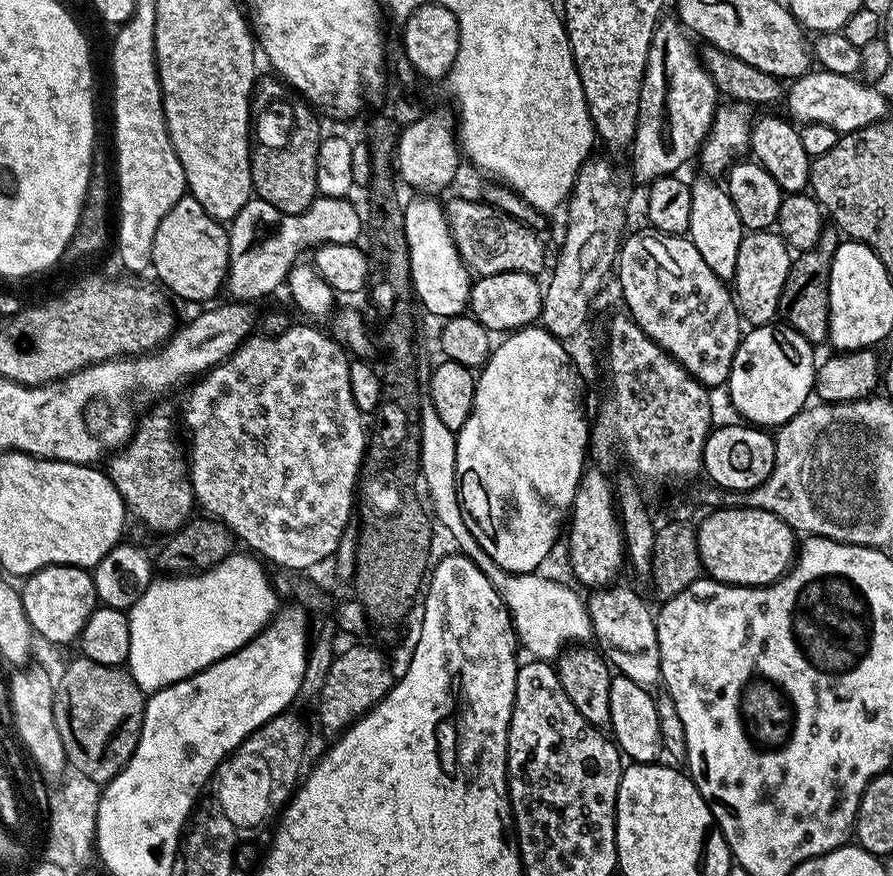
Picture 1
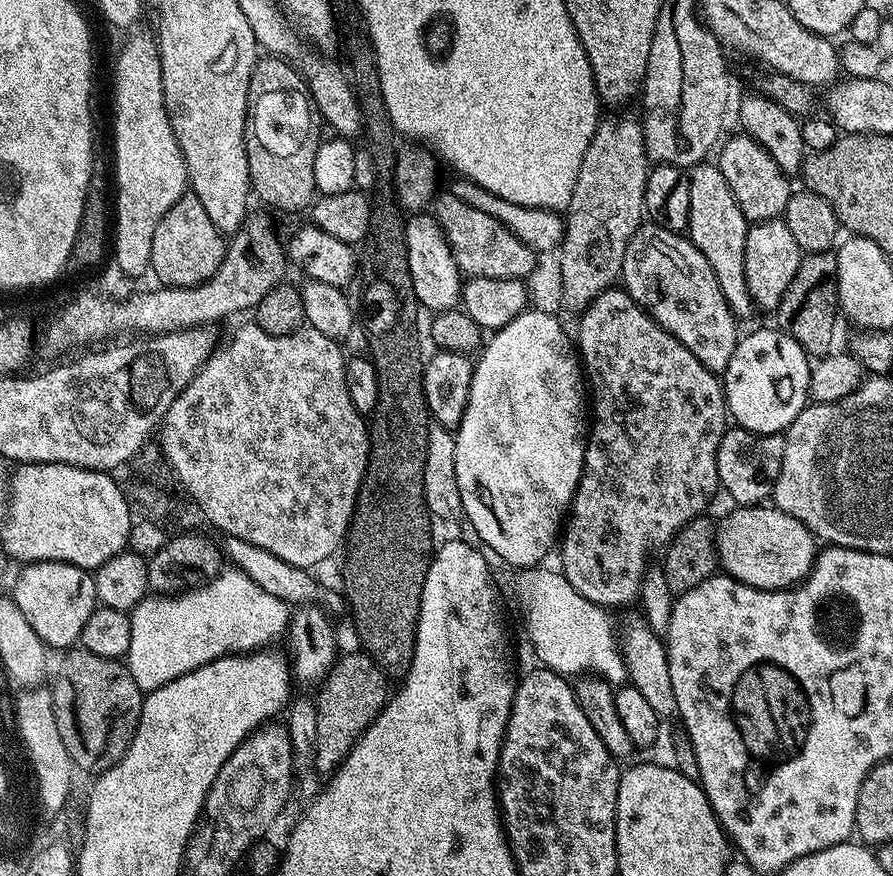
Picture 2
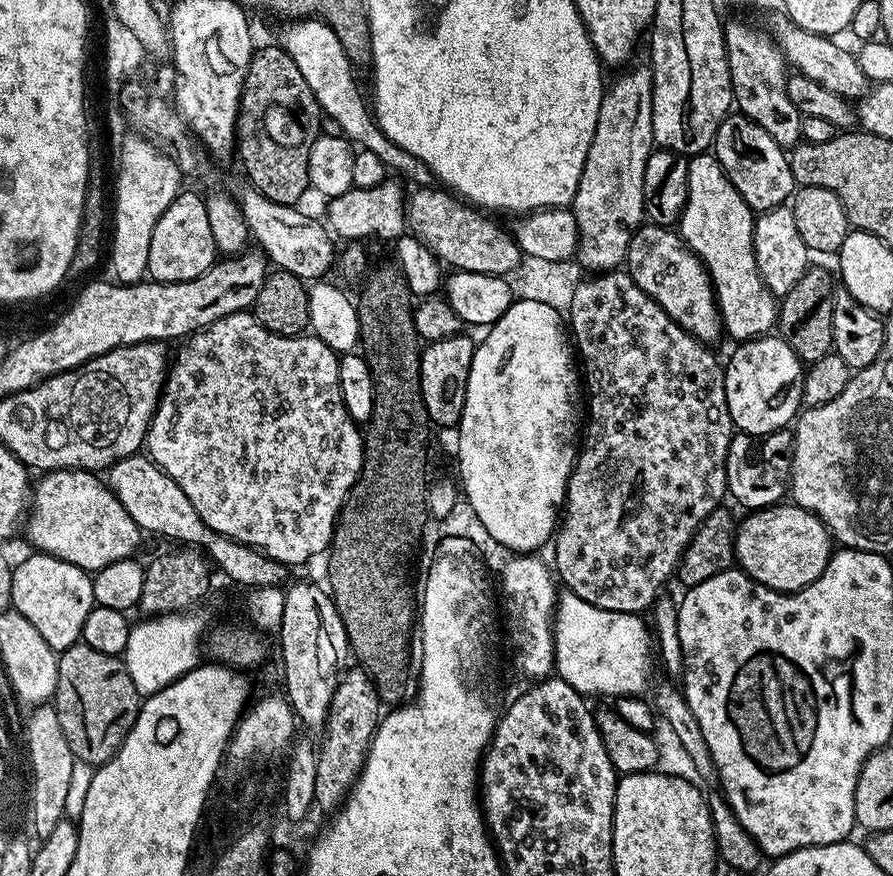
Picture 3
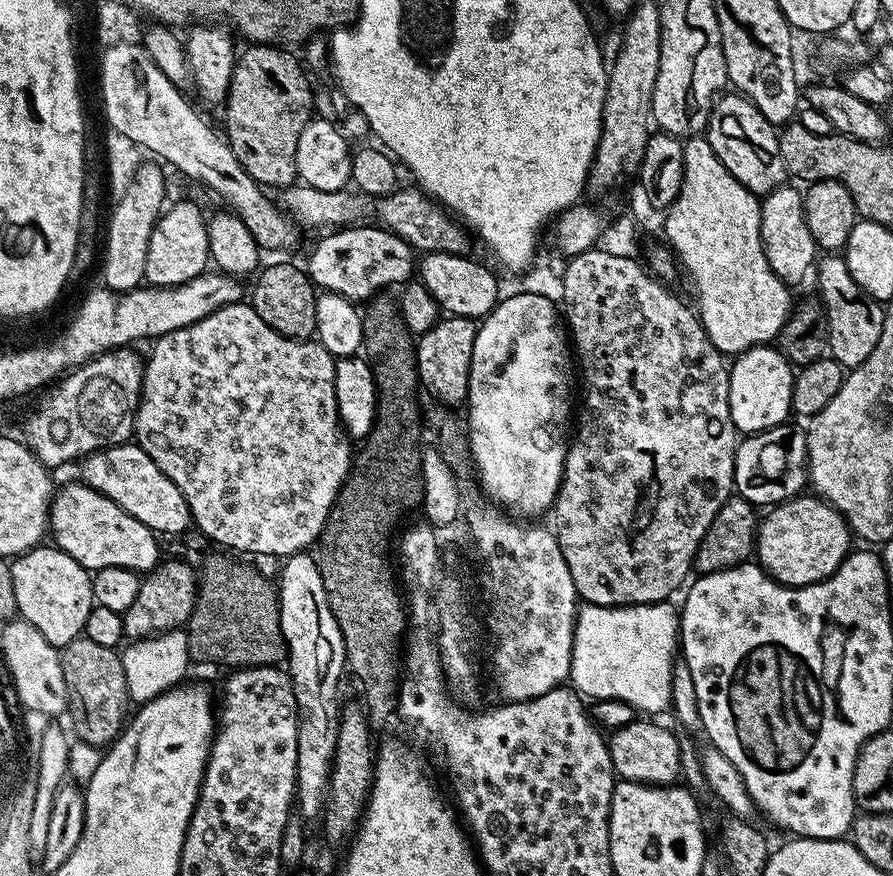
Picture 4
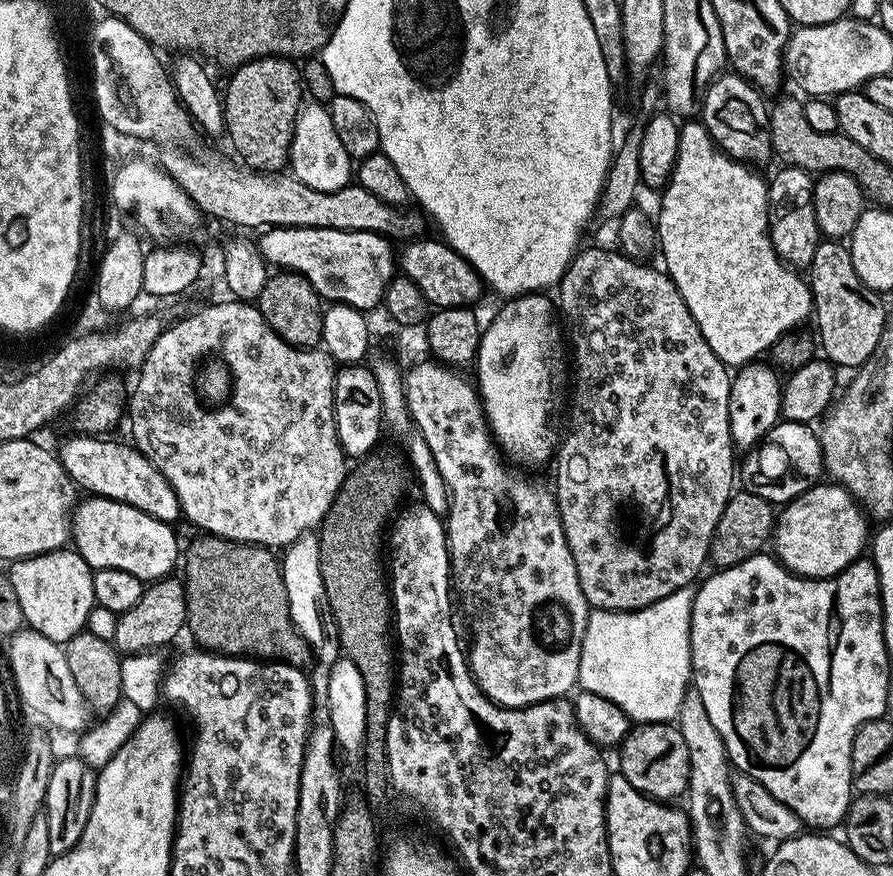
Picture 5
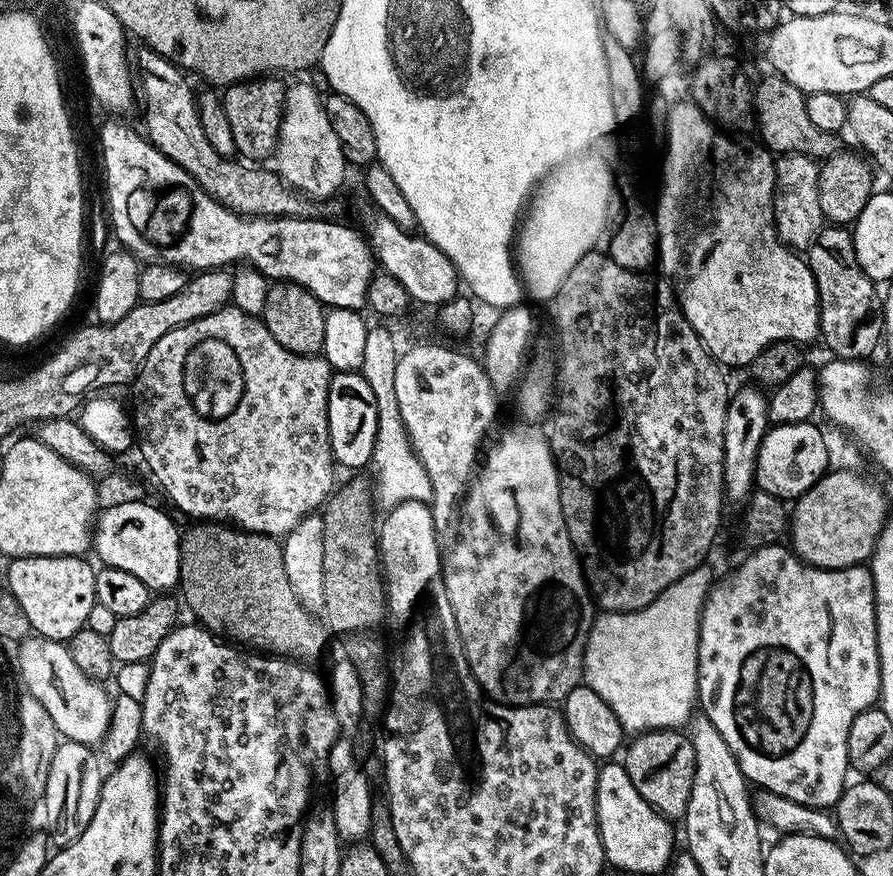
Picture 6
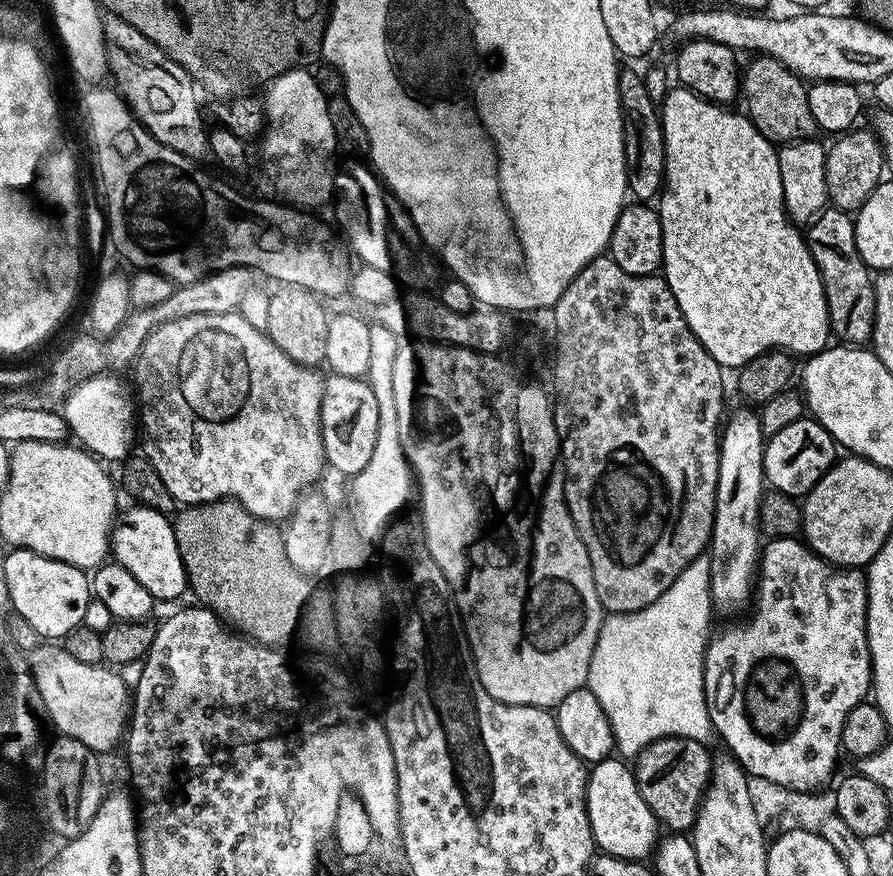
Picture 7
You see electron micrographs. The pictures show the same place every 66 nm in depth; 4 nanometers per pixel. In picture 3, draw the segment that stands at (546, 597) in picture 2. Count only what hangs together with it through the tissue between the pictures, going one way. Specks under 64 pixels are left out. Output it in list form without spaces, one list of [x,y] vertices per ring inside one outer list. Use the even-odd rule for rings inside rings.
[[[564,590],[559,593],[554,613],[554,646],[556,647],[556,663],[554,672],[574,690],[581,694],[593,692],[596,696],[640,696],[648,684],[648,675],[652,672],[654,662],[654,636],[649,625],[644,625],[645,617],[635,612],[615,612],[602,610],[598,606],[590,606],[573,592]]]

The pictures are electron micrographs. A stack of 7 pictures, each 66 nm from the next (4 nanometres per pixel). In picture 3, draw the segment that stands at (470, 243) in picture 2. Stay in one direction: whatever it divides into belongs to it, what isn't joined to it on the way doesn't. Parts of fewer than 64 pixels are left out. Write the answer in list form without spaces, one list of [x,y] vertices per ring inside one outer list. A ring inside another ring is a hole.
[[[440,186],[413,187],[407,193],[407,227],[449,269],[505,277],[522,259],[513,233],[503,232],[491,215]],[[489,216],[489,217],[488,217]],[[448,263],[448,264],[447,264]]]

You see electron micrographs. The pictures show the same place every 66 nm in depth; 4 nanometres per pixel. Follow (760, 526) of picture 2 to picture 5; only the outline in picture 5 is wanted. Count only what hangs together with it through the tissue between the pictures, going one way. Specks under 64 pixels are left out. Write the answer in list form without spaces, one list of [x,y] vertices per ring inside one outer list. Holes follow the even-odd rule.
[[[817,482],[811,488],[807,488],[803,494],[796,496],[793,500],[789,500],[787,504],[779,509],[776,518],[776,531],[772,533],[770,541],[771,547],[774,549],[774,555],[788,571],[796,576],[804,576],[807,580],[824,580],[828,576],[836,576],[842,570],[846,570],[855,560],[861,559],[865,555],[866,549],[870,544],[870,532],[868,536],[868,524],[870,525],[869,517],[866,515],[863,508],[857,504],[856,500],[840,484],[835,482]]]

